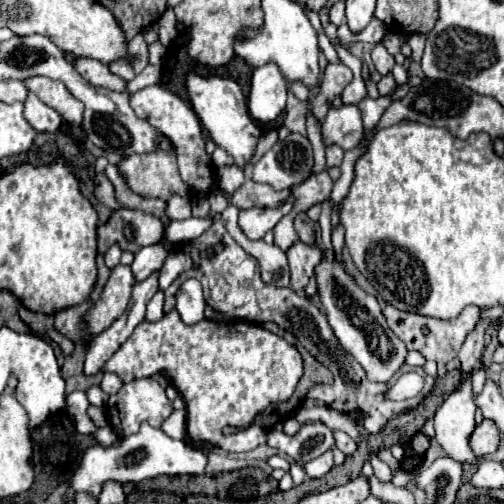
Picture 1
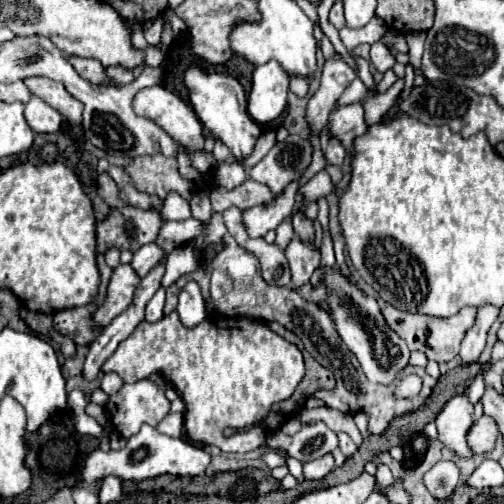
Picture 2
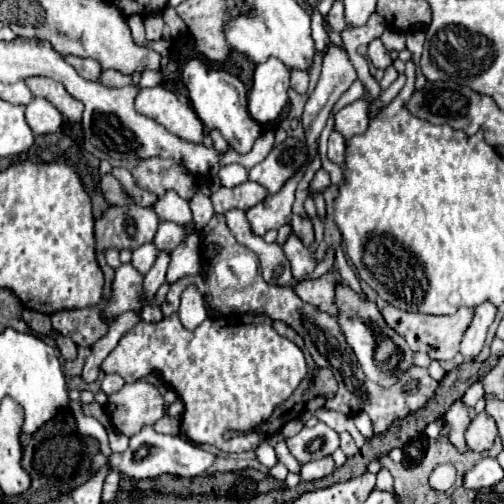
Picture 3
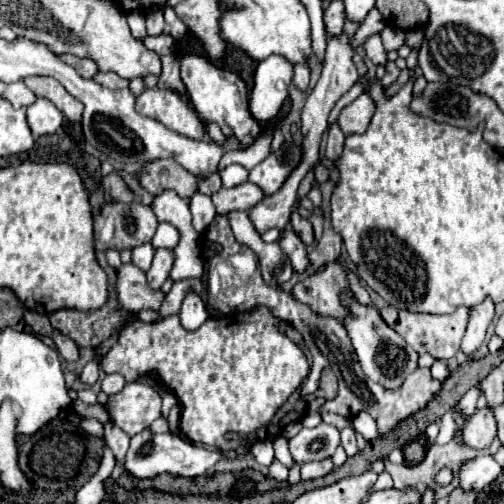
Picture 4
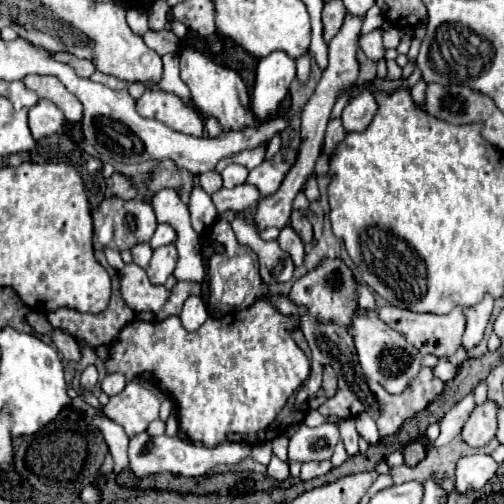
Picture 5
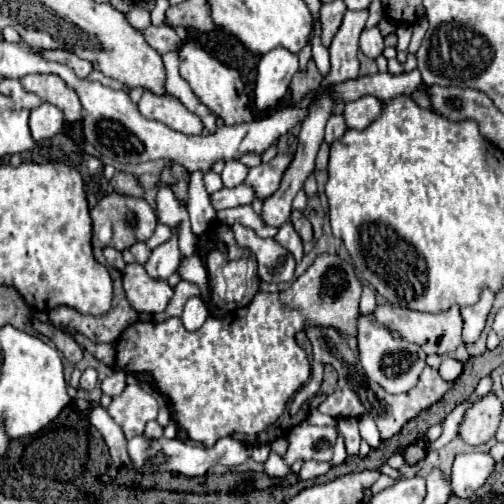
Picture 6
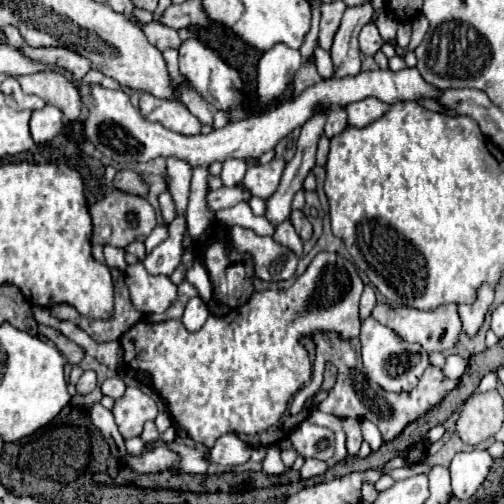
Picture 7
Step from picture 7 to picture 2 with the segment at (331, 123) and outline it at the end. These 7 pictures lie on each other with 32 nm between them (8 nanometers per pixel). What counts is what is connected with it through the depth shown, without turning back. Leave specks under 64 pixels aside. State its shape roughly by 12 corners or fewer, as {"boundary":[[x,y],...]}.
{"boundary":[[330,136],[326,160],[330,164],[344,164],[346,150]]}

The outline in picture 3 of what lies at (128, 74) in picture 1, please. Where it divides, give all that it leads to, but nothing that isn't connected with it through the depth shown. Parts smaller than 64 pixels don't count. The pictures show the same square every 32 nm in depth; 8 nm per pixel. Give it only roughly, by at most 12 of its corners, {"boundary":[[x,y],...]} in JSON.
{"boundary":[[104,70],[98,82],[108,88],[132,84],[130,76]]}

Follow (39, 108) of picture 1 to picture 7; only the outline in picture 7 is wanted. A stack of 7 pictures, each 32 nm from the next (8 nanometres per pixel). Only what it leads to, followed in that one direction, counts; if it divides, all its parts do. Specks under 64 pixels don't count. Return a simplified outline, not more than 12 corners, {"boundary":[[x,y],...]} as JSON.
{"boundary":[[56,106],[32,112],[30,132],[46,144],[63,131]]}

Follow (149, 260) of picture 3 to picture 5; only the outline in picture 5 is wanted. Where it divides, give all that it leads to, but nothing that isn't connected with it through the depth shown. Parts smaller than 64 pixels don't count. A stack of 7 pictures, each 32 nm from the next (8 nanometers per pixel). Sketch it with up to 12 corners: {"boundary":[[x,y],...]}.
{"boundary":[[148,244],[132,248],[134,262],[142,268],[148,266],[152,248]]}

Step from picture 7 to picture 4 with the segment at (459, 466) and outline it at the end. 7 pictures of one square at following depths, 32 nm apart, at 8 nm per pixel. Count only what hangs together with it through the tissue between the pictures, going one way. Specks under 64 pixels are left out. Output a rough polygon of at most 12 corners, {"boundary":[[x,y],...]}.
{"boundary":[[492,456],[466,460],[460,470],[462,490],[482,490],[500,474]]}

